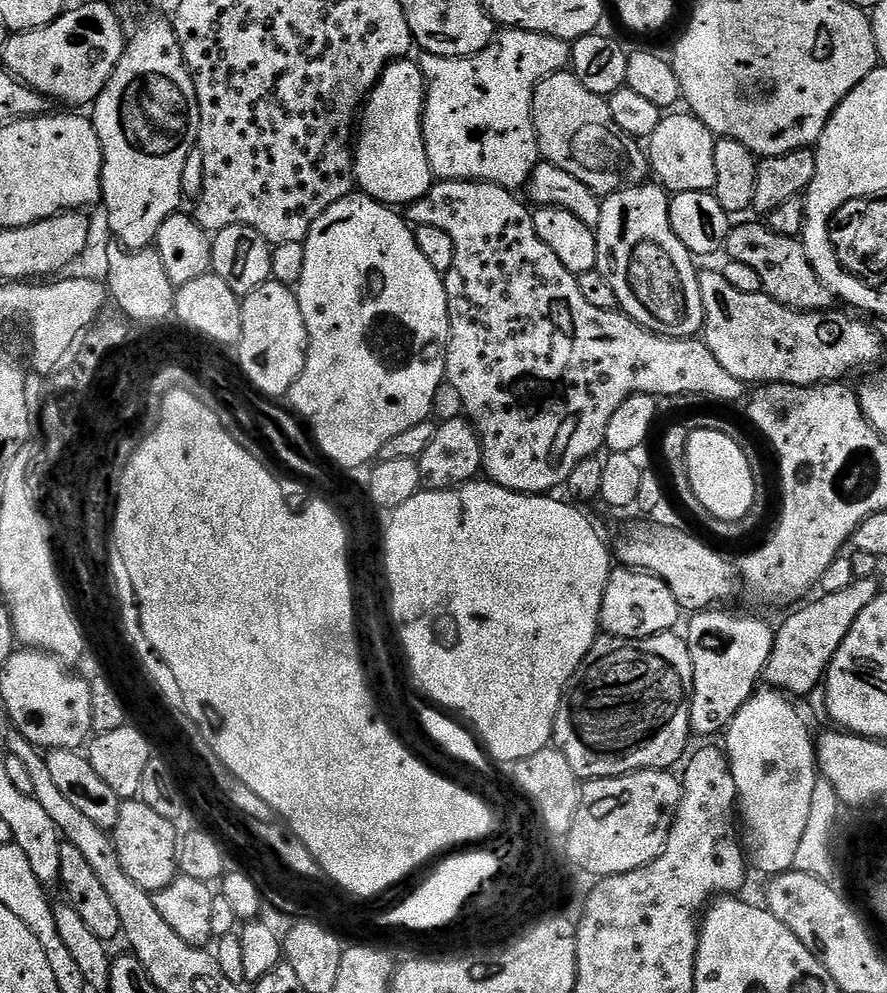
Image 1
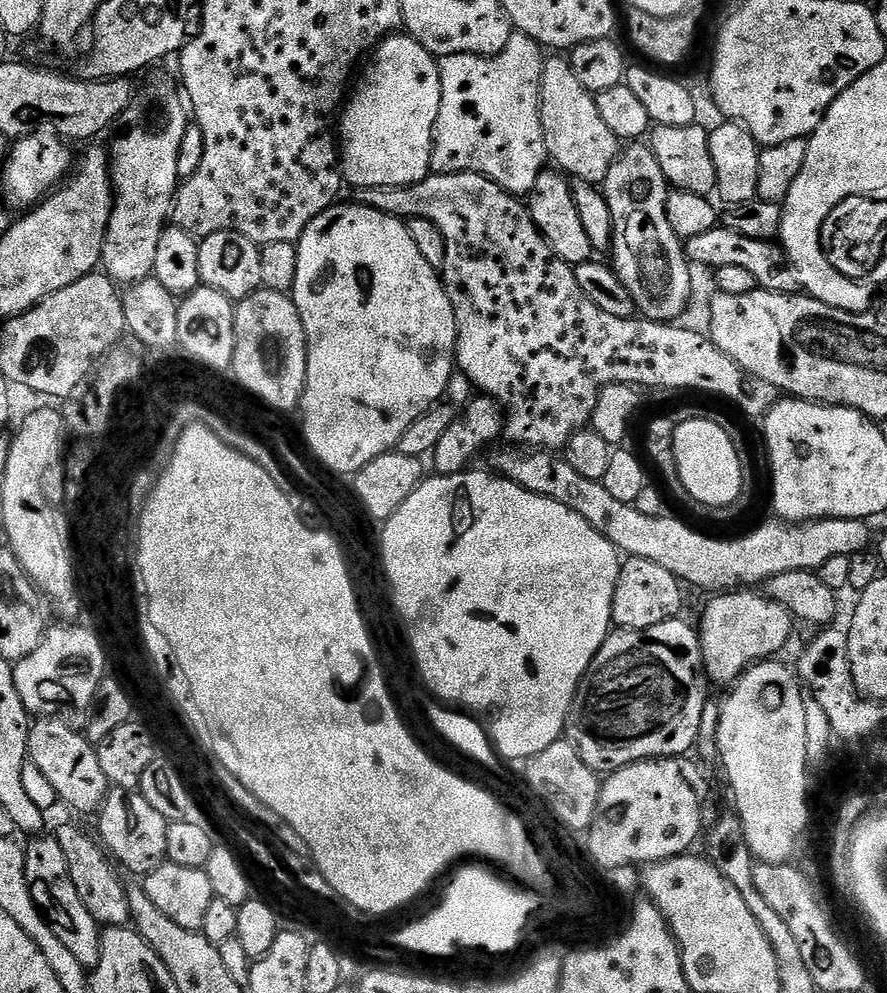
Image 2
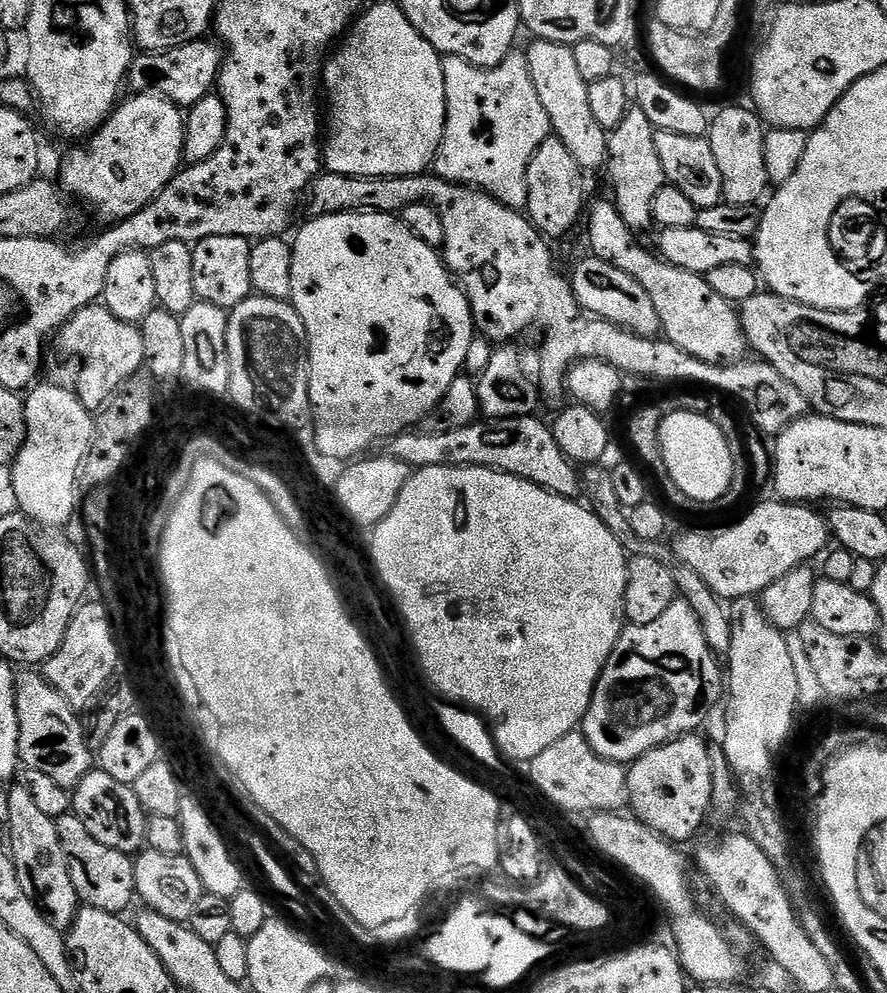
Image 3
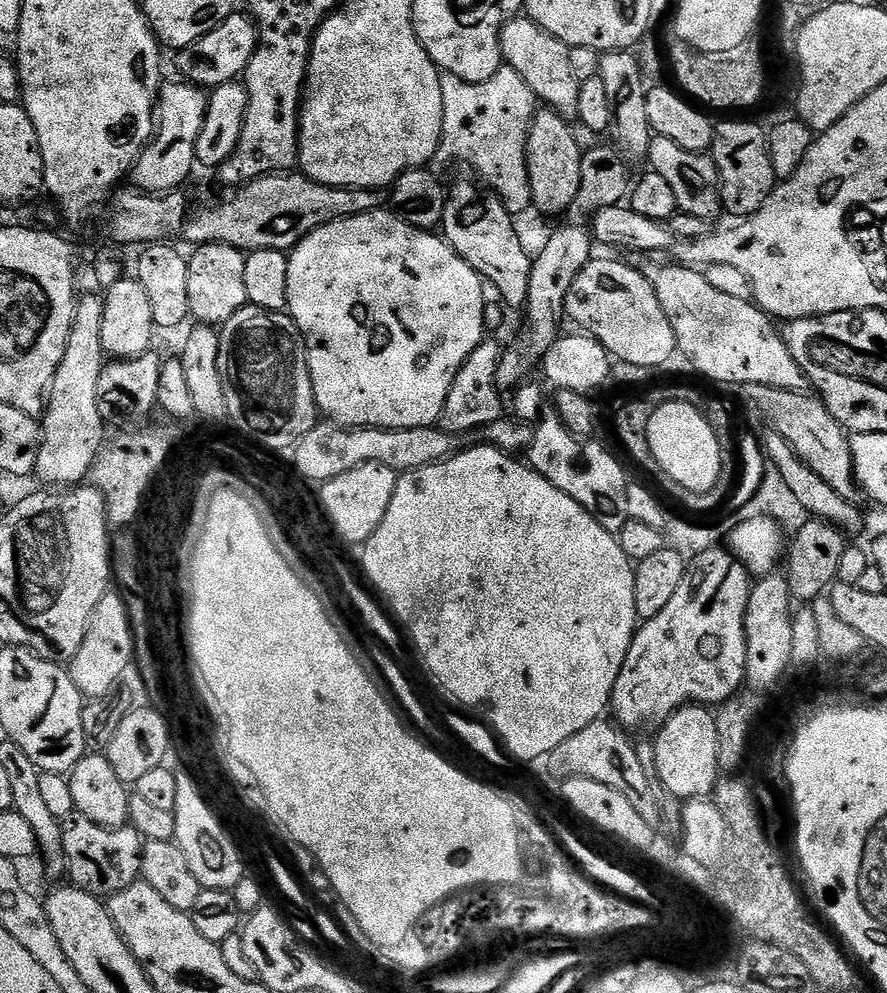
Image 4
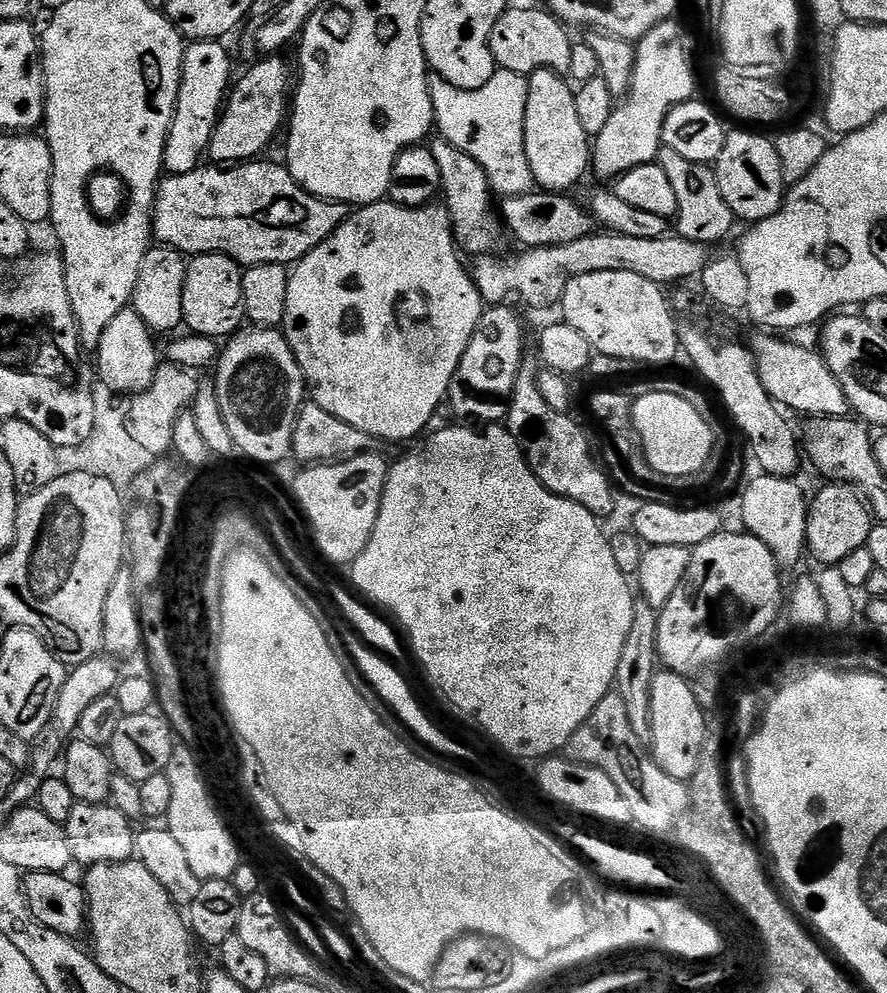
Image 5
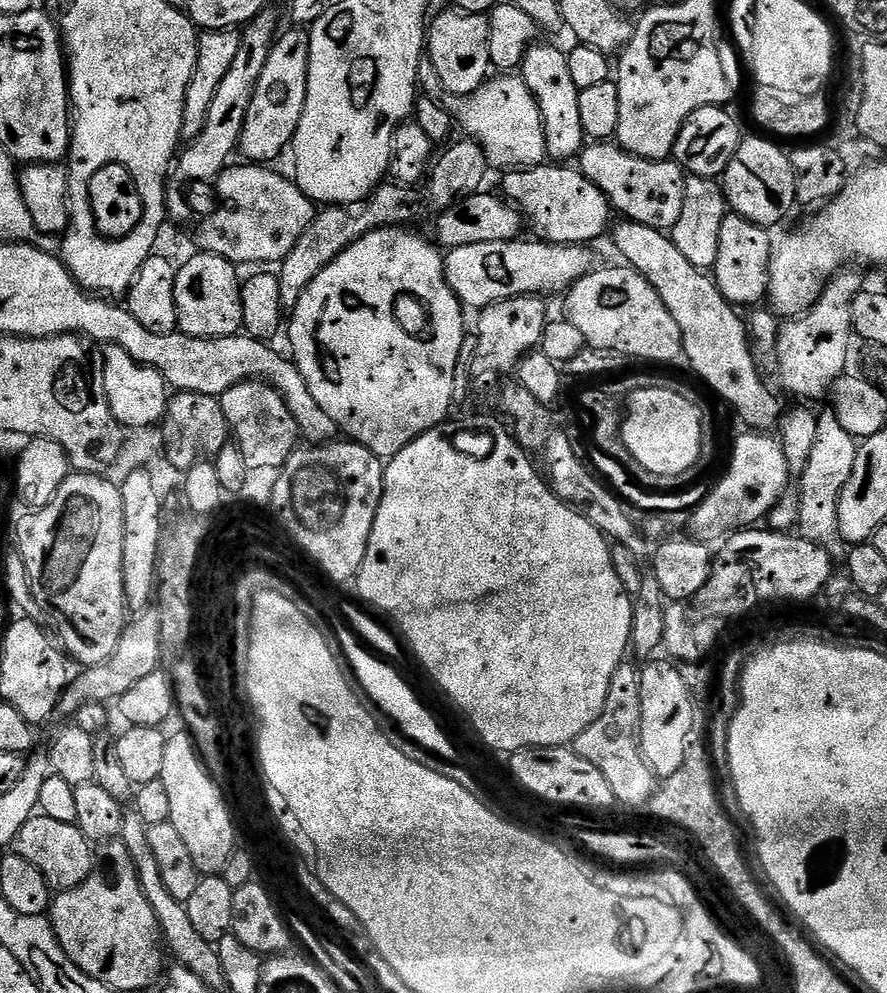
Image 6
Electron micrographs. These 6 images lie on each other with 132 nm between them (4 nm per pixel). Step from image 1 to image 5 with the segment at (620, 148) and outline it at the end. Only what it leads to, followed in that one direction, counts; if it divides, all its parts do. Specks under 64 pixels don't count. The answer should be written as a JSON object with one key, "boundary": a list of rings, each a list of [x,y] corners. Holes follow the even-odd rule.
{"boundary":[[[510,6],[494,22],[494,30],[490,30],[490,50],[497,65],[506,72],[531,74],[549,68],[561,74],[570,70],[570,50],[574,43],[569,29],[561,24],[551,11],[540,8],[516,8]]]}

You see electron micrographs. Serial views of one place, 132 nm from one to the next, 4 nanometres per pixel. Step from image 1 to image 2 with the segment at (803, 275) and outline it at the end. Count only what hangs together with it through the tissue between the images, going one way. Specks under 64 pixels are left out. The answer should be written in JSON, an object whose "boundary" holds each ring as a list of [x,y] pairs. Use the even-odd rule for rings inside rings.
{"boundary":[[[717,226],[706,234],[698,234],[698,238],[687,240],[686,251],[688,259],[693,265],[701,264],[702,267],[709,268],[709,270],[722,266],[743,266],[749,274],[754,274],[757,285],[765,292],[796,294],[801,291],[796,267],[788,261],[788,256],[779,243],[758,238],[745,238],[734,230]]]}

